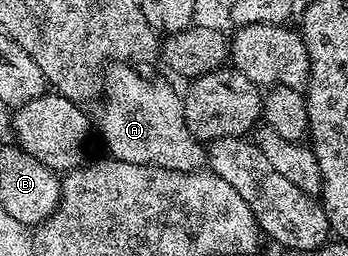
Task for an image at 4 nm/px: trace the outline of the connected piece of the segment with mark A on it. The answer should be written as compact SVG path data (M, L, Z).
M113 64L102 79L102 109L96 117L96 131L100 133L108 151L116 160L130 164L142 164L149 167L166 168L167 171L201 170L207 162L207 150L189 133L185 121L183 96L164 81L149 81L139 68L131 64Z

